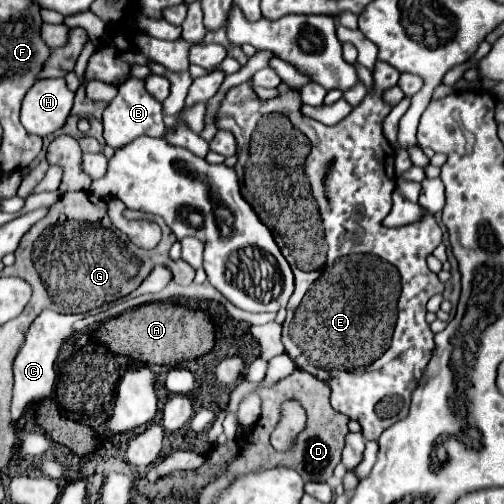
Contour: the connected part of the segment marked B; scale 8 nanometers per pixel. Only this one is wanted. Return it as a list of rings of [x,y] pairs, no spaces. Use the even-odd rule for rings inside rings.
[[[129,78],[119,86],[117,96],[107,104],[107,108],[103,112],[103,138],[111,148],[121,148],[121,146],[133,142],[137,136],[153,136],[153,138],[165,136],[163,108],[161,108],[161,102],[157,102],[145,90],[143,80]]]

